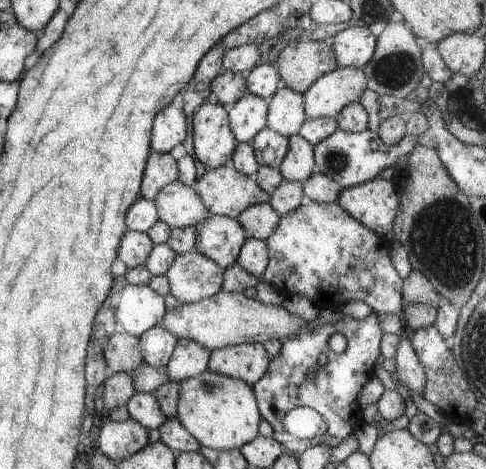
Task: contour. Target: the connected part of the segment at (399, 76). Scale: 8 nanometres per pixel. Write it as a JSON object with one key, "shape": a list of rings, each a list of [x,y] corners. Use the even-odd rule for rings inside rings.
{"shape":[[[405,21],[387,22],[385,29],[376,38],[376,48],[371,61],[362,67],[367,77],[367,88],[380,96],[386,95],[407,100],[407,96],[420,85],[425,76],[422,64],[422,49],[411,27]]]}

